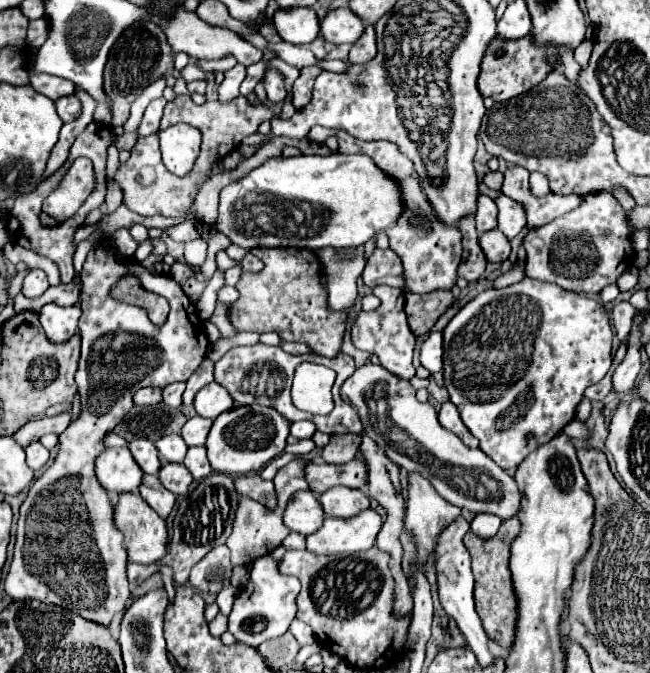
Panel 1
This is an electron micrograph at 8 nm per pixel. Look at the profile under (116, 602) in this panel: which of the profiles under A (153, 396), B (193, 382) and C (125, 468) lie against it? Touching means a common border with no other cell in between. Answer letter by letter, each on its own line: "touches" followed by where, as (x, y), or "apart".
A: touches (140, 389)
B: touches (196, 369)
C: touches (94, 471)

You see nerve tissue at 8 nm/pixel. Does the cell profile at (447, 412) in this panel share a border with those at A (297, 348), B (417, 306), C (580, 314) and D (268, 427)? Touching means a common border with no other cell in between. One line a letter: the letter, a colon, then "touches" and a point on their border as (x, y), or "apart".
A: apart
B: apart
C: touches (464, 423)
D: apart

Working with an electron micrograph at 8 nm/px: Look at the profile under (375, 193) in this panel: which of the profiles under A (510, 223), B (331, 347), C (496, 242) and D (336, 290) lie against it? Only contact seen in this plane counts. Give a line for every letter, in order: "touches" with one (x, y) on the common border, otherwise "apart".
A: apart
B: touches (282, 247)
C: apart
D: touches (328, 247)

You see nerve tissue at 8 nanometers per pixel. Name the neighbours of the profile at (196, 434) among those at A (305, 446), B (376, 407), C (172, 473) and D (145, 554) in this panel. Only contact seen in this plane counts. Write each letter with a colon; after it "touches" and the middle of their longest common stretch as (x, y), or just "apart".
A: apart
B: apart
C: apart
D: apart

